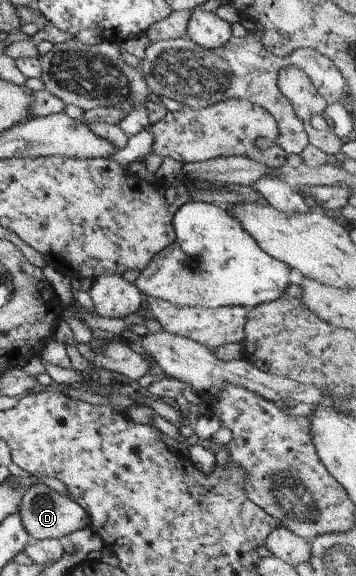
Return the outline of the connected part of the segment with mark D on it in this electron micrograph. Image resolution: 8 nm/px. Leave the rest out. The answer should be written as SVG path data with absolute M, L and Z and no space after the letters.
M44 484L31 485L23 493L17 515L26 533L36 540L64 540L72 531L88 528L89 525L88 514L75 501Z

